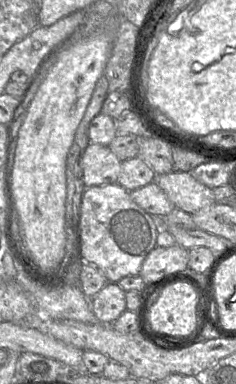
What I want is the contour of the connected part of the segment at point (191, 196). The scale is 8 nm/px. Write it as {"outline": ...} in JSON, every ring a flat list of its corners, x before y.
{"outline":[[173,171,160,175,156,177,155,183,175,208,188,214,195,214,215,203,211,188,197,181,189,172]]}

